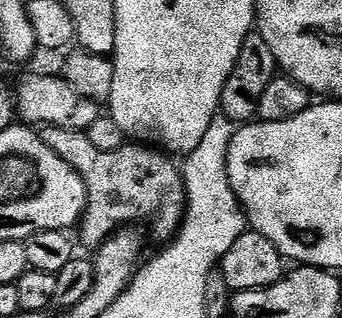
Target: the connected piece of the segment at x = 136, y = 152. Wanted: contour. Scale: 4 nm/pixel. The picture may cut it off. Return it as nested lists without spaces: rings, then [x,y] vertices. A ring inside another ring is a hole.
[[[59,127],[44,128],[40,136],[48,147],[63,157],[63,161],[67,161],[67,165],[71,165],[71,169],[75,169],[75,173],[79,173],[83,181],[87,201],[79,232],[90,249],[100,247],[101,242],[120,227],[140,224],[140,219],[153,219],[153,231],[164,241],[172,240],[181,230],[185,219],[185,177],[182,168],[178,164],[176,167],[164,150],[149,145],[126,145],[107,153],[98,149],[86,132]]]

